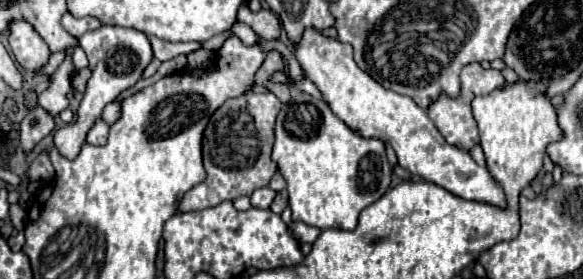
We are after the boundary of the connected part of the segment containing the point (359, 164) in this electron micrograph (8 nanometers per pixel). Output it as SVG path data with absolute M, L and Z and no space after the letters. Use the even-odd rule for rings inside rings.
M293 90L291 102L283 104L277 116L273 160L287 182L293 220L299 220L307 226L317 226L321 230L353 230L361 210L377 202L377 198L381 198L391 186L391 164L385 154L385 144L377 138L363 138L355 134L331 112L325 100L317 100L299 90Z

